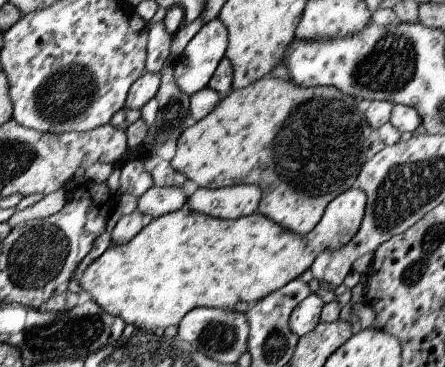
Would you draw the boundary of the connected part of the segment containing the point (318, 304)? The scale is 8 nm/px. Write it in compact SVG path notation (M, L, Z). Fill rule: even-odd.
M310 293L294 308L289 316L290 330L299 337L308 334L320 322L321 310L325 305L316 293Z

